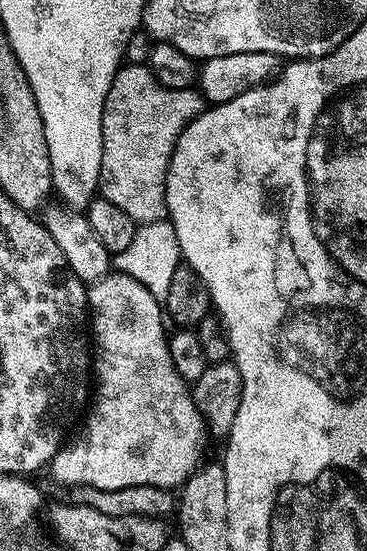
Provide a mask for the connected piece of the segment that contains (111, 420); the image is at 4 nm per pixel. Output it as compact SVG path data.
M109 272L88 286L88 310L90 334L94 339L92 415L84 431L52 457L50 471L64 488L93 486L113 490L130 488L134 484L150 484L167 490L183 487L186 479L205 461L204 449L210 439L210 427L196 404L189 383L170 358L169 335L166 330L164 334L166 314L161 299L134 280L134 276Z

